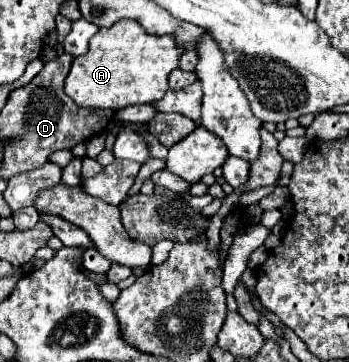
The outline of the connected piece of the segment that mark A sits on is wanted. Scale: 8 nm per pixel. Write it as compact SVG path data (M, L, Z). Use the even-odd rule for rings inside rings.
M118 21L110 29L100 29L92 39L90 39L90 49L82 55L76 57L72 63L72 69L66 77L66 95L76 99L80 107L98 107L98 109L122 109L128 105L136 103L154 103L164 97L168 91L168 75L172 69L178 67L178 59L184 53L184 45L180 45L174 35L150 35L144 31L144 27L136 21Z

